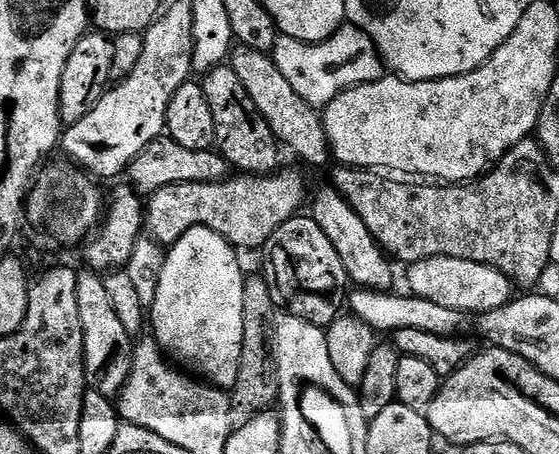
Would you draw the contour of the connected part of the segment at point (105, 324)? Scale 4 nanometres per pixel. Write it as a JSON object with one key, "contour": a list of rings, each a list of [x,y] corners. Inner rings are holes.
{"contour":[[[82,270],[77,277],[79,317],[83,320],[83,351],[85,353],[85,382],[94,391],[108,396],[120,396],[133,368],[134,336],[119,321],[105,288],[105,280],[96,270]]]}

